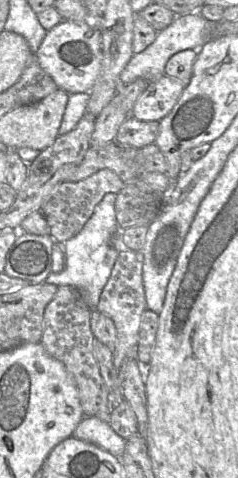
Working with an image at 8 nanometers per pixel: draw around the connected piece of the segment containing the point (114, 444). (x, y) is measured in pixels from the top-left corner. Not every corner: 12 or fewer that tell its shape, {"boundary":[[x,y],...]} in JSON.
{"boundary":[[97,416],[84,417],[72,436],[118,458],[127,441]]}

